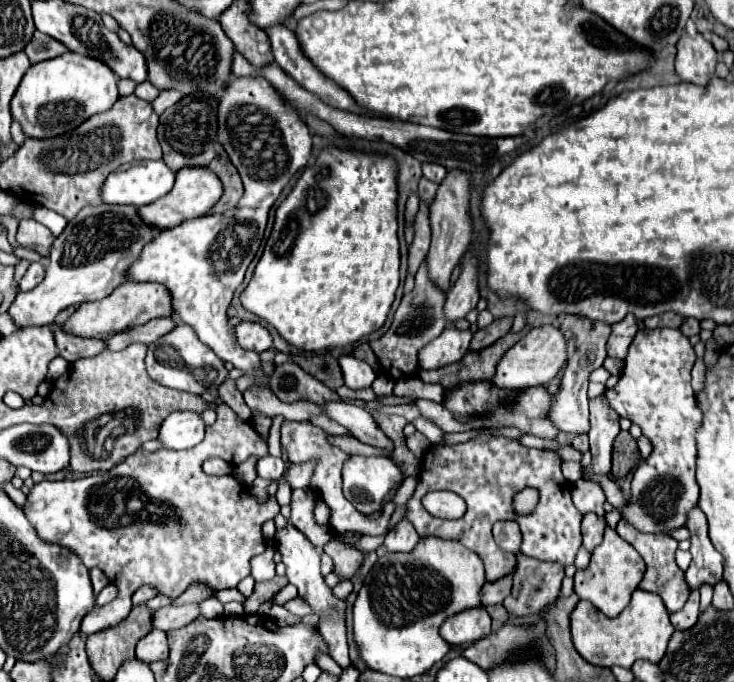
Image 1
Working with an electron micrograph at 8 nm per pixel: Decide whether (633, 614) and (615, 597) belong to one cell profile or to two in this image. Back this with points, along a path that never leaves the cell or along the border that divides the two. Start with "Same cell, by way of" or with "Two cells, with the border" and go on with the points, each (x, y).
Two cells, with the border (580, 600), (588, 600), (593, 603), (595, 608), (603, 612), (605, 616), (616, 618), (629, 605), (633, 592), (639, 587)

